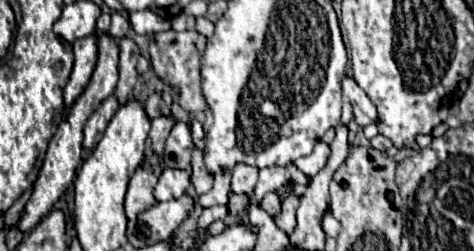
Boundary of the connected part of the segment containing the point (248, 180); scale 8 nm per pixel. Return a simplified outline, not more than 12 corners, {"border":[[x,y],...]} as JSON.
{"border":[[243,162],[233,168],[231,190],[251,194],[257,168]]}

